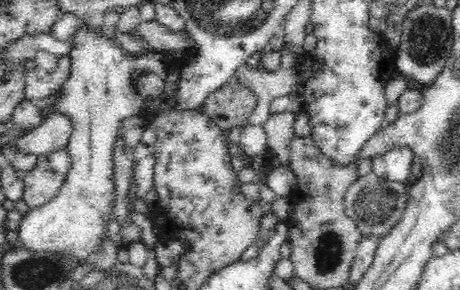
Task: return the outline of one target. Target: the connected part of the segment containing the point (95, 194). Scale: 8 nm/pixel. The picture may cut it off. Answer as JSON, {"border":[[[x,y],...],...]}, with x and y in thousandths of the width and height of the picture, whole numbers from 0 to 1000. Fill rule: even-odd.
{"border":[[[176,69],[176,93],[172,103],[165,107],[154,128],[152,141],[159,148],[159,166],[148,183],[150,203],[152,203],[152,241],[150,241],[150,266],[146,269],[146,279],[135,293],[135,310],[124,324],[124,341],[113,355],[109,366],[117,362],[122,369],[120,386],[137,390],[150,407],[154,407],[157,424],[157,466],[152,469],[150,497],[146,500],[143,514],[150,528],[150,538],[154,541],[154,586],[150,590],[150,600],[146,603],[146,621],[141,624],[141,634],[133,638],[130,666],[115,686],[107,690],[104,700],[98,710],[91,710],[83,721],[65,721],[59,741],[48,755],[48,766],[43,772],[43,790],[39,797],[39,831],[41,845],[76,869],[102,869],[102,872],[128,872],[137,876],[137,883],[154,883],[154,890],[165,900],[167,921],[185,921],[193,900],[198,900],[196,886],[207,872],[213,869],[213,852],[222,841],[222,831],[233,814],[246,814],[246,810],[230,810],[230,769],[235,766],[235,755],[241,752],[241,741],[248,741],[248,700],[250,700],[250,631],[246,628],[248,617],[248,555],[246,555],[246,514],[250,500],[250,486],[254,472],[259,469],[259,455],[263,445],[265,421],[274,414],[280,403],[289,403],[289,397],[304,393],[304,376],[313,362],[315,341],[307,334],[298,317],[293,317],[293,307],[289,307],[289,293],[285,293],[285,259],[293,252],[293,245],[311,245],[315,252],[333,248],[341,255],[341,262],[350,266],[357,279],[363,269],[365,248],[363,248],[363,193],[346,172],[330,172],[324,169],[320,183],[315,183],[315,193],[311,197],[298,197],[289,200],[285,193],[285,179],[272,172],[270,166],[263,166],[261,152],[250,152],[246,131],[237,131],[233,121],[224,117],[224,107],[220,103],[220,93],[207,97],[207,90],[198,90],[198,83],[189,83],[185,69]]]}

